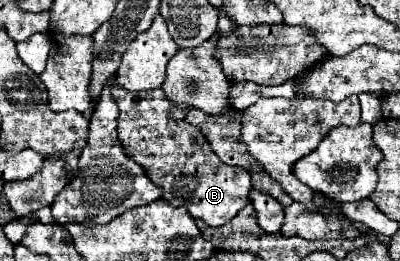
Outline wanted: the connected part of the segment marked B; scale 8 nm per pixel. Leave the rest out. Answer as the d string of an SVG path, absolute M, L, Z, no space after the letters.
M113 84L111 96L119 108L119 128L117 130L119 130L119 140L125 148L127 156L145 170L145 174L149 176L149 180L153 184L163 188L161 198L165 202L169 202L171 206L185 206L189 216L201 218L207 226L227 224L249 204L249 190L251 190L249 172L239 166L221 164L221 160L217 160L217 154L209 148L209 142L205 140L205 136L201 134L199 128L191 126L185 120L181 120L181 122L169 120L167 114L169 114L171 102L165 100L165 92L161 92L161 88L145 90L145 92L129 92L129 90Z

